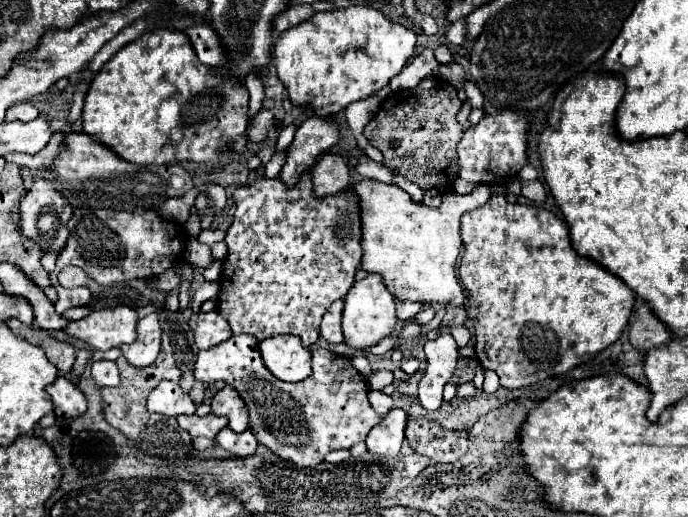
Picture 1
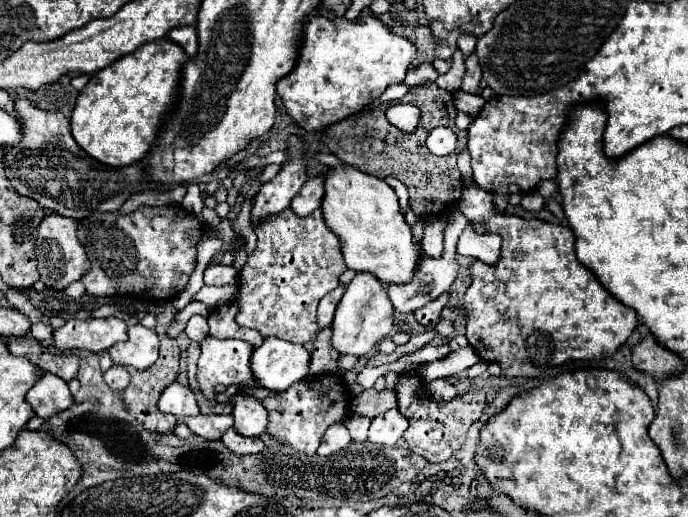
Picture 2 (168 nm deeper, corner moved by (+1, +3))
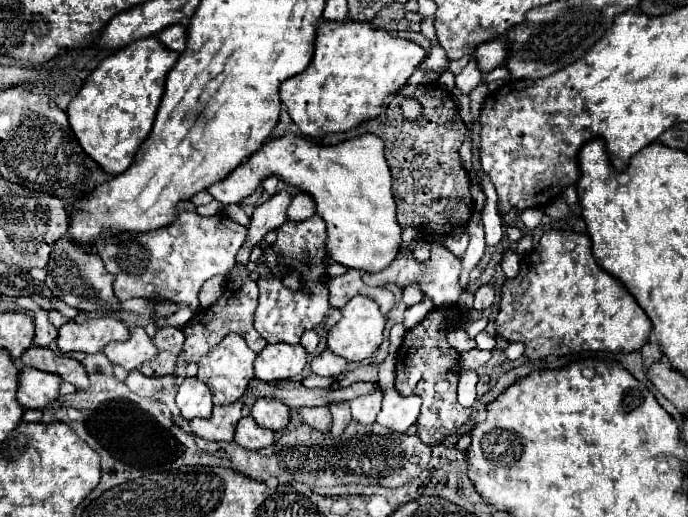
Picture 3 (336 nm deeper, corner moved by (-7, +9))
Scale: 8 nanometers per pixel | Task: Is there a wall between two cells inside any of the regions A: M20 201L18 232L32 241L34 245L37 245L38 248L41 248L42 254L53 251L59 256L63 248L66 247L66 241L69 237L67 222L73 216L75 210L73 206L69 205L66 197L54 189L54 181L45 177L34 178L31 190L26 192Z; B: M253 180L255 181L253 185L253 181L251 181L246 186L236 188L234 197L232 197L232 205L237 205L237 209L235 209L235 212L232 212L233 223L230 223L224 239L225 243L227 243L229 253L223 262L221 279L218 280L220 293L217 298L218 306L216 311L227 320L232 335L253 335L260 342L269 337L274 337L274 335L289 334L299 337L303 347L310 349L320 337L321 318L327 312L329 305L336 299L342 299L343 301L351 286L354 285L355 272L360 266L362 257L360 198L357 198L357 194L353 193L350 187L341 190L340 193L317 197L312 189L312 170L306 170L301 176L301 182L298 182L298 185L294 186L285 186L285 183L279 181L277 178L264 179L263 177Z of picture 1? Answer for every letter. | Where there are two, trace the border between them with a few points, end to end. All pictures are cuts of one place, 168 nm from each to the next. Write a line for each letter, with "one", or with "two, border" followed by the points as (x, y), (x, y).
A: one
B: one

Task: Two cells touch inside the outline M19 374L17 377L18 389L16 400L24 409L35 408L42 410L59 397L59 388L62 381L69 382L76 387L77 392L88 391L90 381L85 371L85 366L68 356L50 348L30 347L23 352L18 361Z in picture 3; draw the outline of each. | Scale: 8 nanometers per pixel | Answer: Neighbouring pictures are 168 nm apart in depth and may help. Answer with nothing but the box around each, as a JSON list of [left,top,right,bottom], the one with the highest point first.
[[18,347,90,392],[16,367,60,410]]

